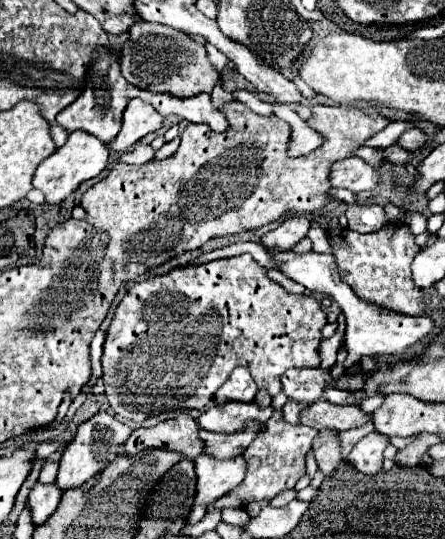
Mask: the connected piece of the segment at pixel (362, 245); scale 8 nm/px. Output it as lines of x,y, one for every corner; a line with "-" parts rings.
387,223
375,233
353,233
349,229
329,231
333,243
333,257
339,267
341,281
345,281
357,297
369,301
381,309
389,309
401,315
427,315
427,301
423,289
417,289
411,279
411,263
421,247
403,223

